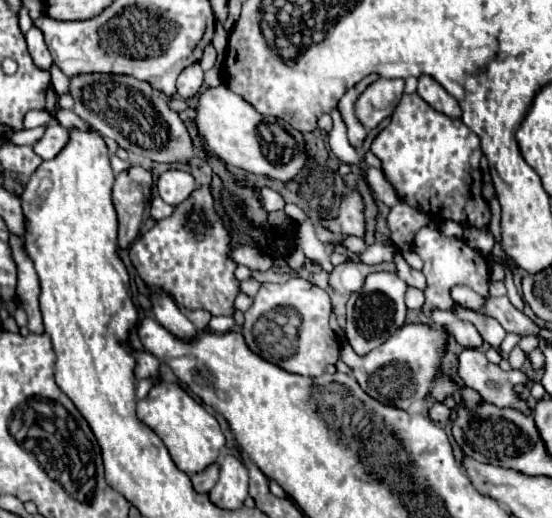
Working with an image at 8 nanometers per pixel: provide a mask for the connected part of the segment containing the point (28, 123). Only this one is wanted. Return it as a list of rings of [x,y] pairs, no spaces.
[[[29,111],[24,118],[24,128],[33,129],[42,125],[46,125],[50,122],[53,117],[48,113],[48,111]]]

